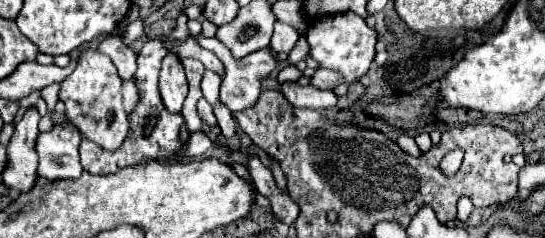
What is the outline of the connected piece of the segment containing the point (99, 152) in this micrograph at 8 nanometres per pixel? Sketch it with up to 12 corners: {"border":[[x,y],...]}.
{"border":[[162,39],[138,53],[140,101],[128,115],[120,151],[80,141],[90,175],[146,161],[182,163],[182,113],[164,109],[158,91]]}

